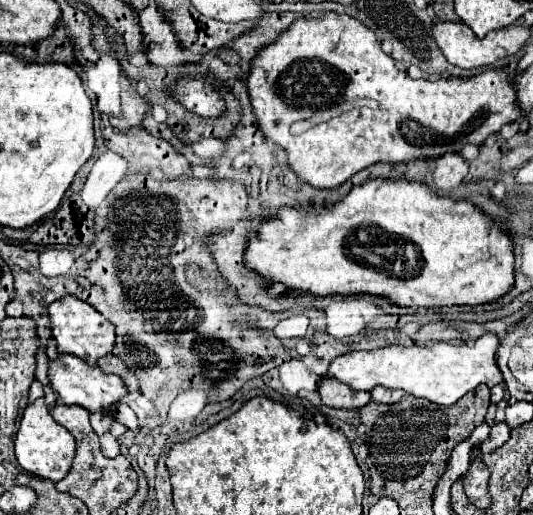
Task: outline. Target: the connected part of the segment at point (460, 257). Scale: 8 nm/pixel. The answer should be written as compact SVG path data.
M370 179L364 185L354 187L340 203L332 207L320 207L320 209L280 209L274 217L264 221L258 227L258 233L250 235L250 241L246 245L244 263L248 269L260 273L272 283L284 283L288 289L300 289L304 293L312 295L358 295L358 293L370 293L370 295L382 295L388 297L392 303L402 307L444 307L444 305L480 305L490 303L498 297L502 297L512 285L514 285L514 253L512 253L512 241L504 235L504 229L496 225L488 215L484 215L480 209L476 209L468 201L452 201L450 197L440 197L434 191L430 191L422 183L414 181L402 181L402 179Z

